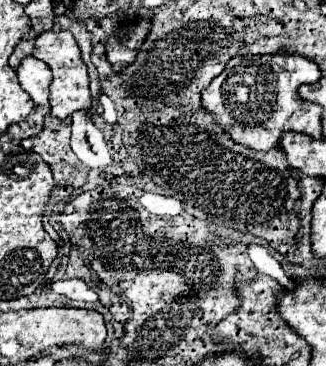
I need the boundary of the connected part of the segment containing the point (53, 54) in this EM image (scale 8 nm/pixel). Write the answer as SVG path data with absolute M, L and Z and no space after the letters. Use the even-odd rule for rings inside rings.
M45 32L37 36L35 40L35 58L41 58L53 72L53 82L51 82L51 114L59 120L65 120L77 110L89 110L91 108L91 94L89 94L89 74L87 66L81 60L81 50L73 38L71 32Z

